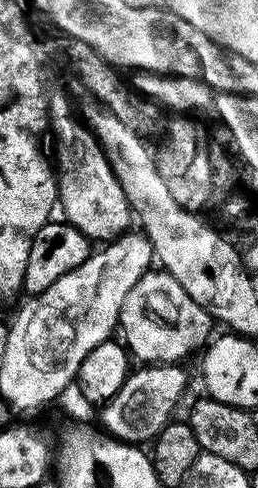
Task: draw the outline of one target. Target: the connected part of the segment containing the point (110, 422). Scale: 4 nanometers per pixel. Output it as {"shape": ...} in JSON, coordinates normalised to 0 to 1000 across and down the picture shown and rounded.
{"shape":[[[531,752],[504,762],[469,787],[469,799],[426,820],[403,824],[391,855],[426,889],[457,904],[488,908],[543,906],[554,902],[589,906],[601,889],[659,861],[655,844],[671,828],[702,814],[717,789],[702,781],[640,781],[636,754],[624,752]]]}

